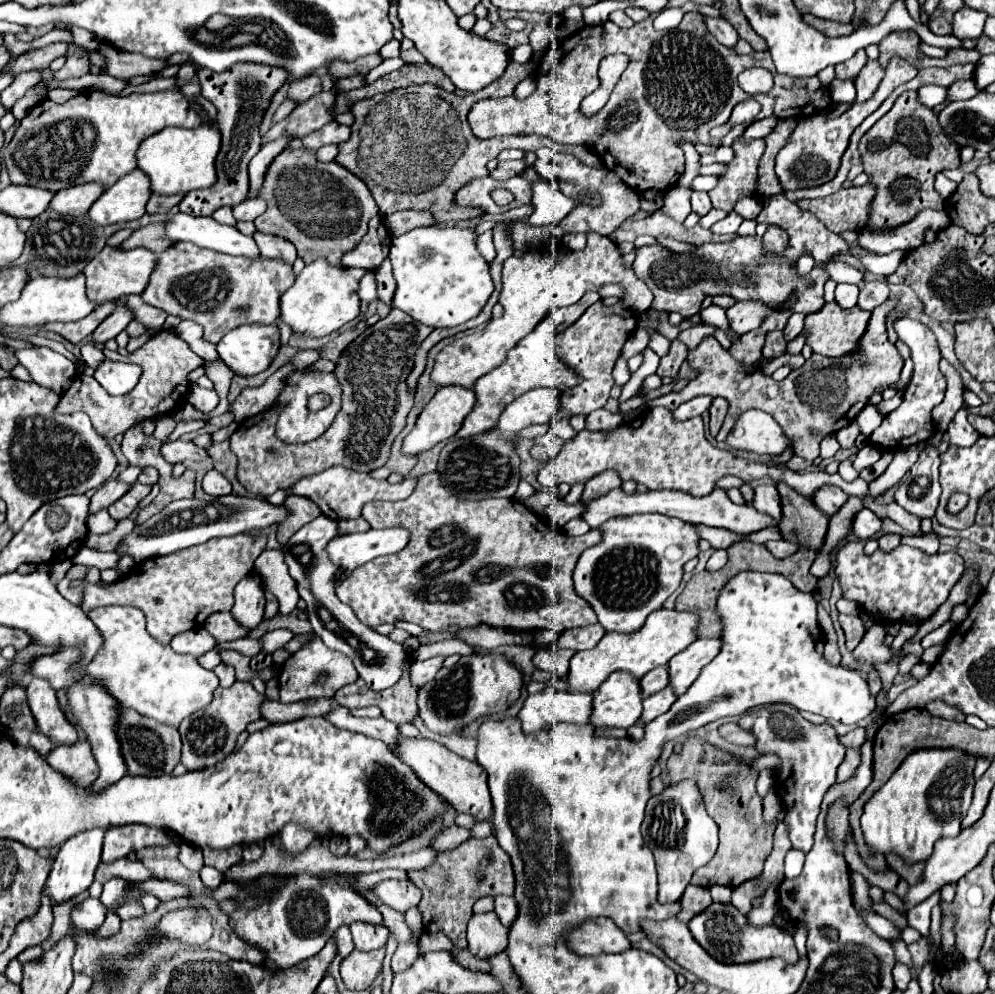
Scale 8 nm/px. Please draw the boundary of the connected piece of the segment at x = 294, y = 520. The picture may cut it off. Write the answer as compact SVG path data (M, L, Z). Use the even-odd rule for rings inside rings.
M289 496L283 504L281 504L289 516L285 520L281 520L277 524L277 540L279 544L287 544L287 540L305 524L309 524L311 520L315 520L317 516L321 515L321 510L313 500L309 498L299 498L299 496Z

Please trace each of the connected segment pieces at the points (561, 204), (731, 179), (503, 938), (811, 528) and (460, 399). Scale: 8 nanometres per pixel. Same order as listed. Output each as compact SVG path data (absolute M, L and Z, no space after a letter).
M543 180L533 184L533 206L535 212L527 218L527 224L551 226L563 220L575 208L575 202L563 196L553 182Z
M737 138L731 144L735 158L725 164L723 174L719 174L719 182L713 190L709 190L709 198L713 208L729 210L737 198L755 196L757 186L757 164L765 150L765 140L743 140Z
M495 912L475 914L467 926L467 950L479 960L487 960L507 948L507 932Z
M777 482L777 490L783 502L783 520L779 530L783 532L785 540L795 540L801 542L801 546L819 550L825 540L829 516L815 506L813 498L791 490L787 484Z
M443 386L443 388L439 388L437 394L431 398L431 402L425 406L425 410L419 414L411 436L405 438L403 452L405 454L421 454L421 452L433 448L435 444L445 442L451 436L455 436L457 430L461 428L463 420L467 418L467 414L473 410L475 402L477 402L477 396L475 396L473 388L463 388L463 386Z

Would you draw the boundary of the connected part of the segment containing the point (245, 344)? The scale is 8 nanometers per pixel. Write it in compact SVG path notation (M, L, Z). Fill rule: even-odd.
M243 324L221 338L217 352L237 376L251 376L271 364L279 346L281 332L277 326Z

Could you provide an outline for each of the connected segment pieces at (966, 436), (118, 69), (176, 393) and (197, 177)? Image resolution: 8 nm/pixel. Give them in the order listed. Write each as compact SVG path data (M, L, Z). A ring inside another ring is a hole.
M963 402L961 410L955 414L955 418L951 420L949 424L949 430L947 430L947 436L949 436L949 442L951 444L957 444L957 446L971 446L973 442L977 442L979 434L977 430L967 422L967 404Z
M101 46L101 52L107 56L107 74L115 78L131 78L139 74L161 72L169 66L167 60L151 60L147 56L139 56L135 52L121 52L113 46Z
M161 330L157 334L153 334L139 350L135 350L129 356L121 356L119 352L111 352L111 350L103 350L105 358L112 361L125 360L125 362L135 362L143 368L141 380L135 386L135 390L131 390L125 396L119 398L105 398L105 390L93 380L93 376L75 376L71 388L61 396L61 402L57 404L57 412L59 414L73 414L73 412L85 412L91 422L93 428L97 430L97 434L101 434L103 438L115 438L117 434L127 432L131 426L139 424L141 420L155 420L161 414L171 414L177 408L181 408L187 396L187 388L189 388L189 372L193 372L195 368L203 366L203 358L197 356L189 344L179 338L177 334L173 334L171 330Z
M201 122L197 128L163 128L161 132L145 138L137 152L137 168L151 178L153 192L177 194L191 192L197 188L209 188L215 180L215 158L219 152L221 134L215 122Z

